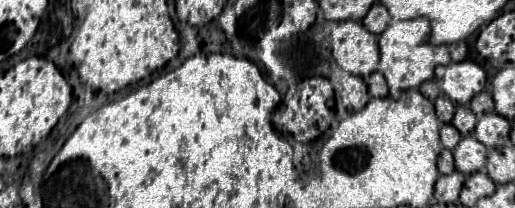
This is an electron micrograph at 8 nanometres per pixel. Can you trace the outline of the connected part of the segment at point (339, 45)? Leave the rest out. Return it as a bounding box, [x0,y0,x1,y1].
[330,20,378,78]

